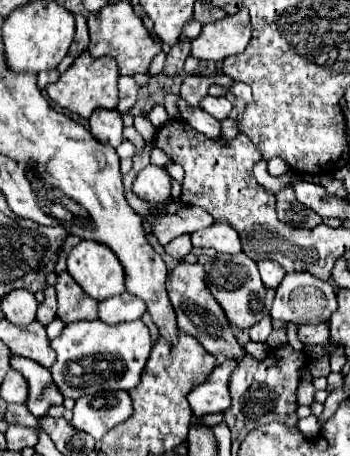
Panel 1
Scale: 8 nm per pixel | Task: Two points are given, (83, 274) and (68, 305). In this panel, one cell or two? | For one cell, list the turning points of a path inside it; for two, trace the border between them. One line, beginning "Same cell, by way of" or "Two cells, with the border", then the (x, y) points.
Two cells, with the border (67, 270), (75, 280), (75, 283), (83, 289), (84, 294), (98, 302)

